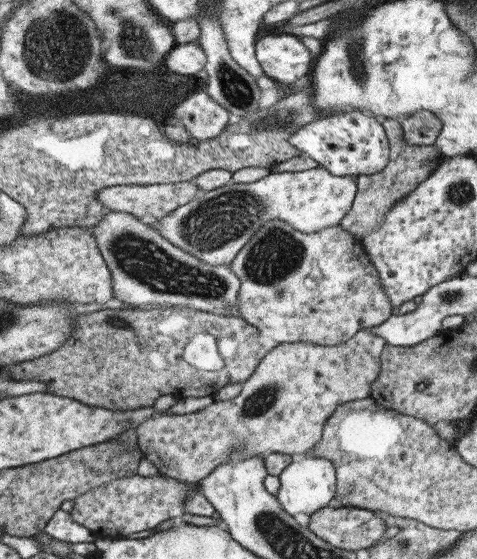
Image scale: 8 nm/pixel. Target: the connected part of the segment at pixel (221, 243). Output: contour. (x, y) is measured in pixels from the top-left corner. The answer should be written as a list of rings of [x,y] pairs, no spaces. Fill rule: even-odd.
[[[324,167],[310,168],[298,172],[269,173],[260,180],[248,184],[234,184],[229,182],[216,190],[204,192],[197,200],[179,206],[158,218],[160,227],[152,227],[158,231],[168,242],[180,250],[199,258],[209,265],[226,265],[240,252],[243,244],[252,238],[258,225],[267,220],[281,220],[289,224],[294,230],[312,234],[329,226],[339,224],[342,217],[349,211],[357,186],[351,176],[334,176]]]

